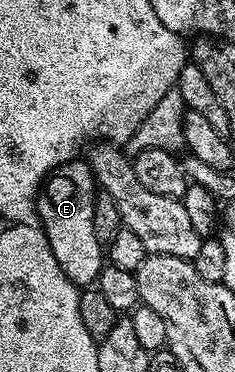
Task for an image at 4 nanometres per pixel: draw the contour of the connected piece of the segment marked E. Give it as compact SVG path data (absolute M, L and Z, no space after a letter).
M82 158L55 168L46 177L38 194L38 217L46 231L48 246L52 246L56 262L60 262L60 270L79 286L93 285L104 267L104 245L96 242L96 234L92 231L95 195L94 172Z

